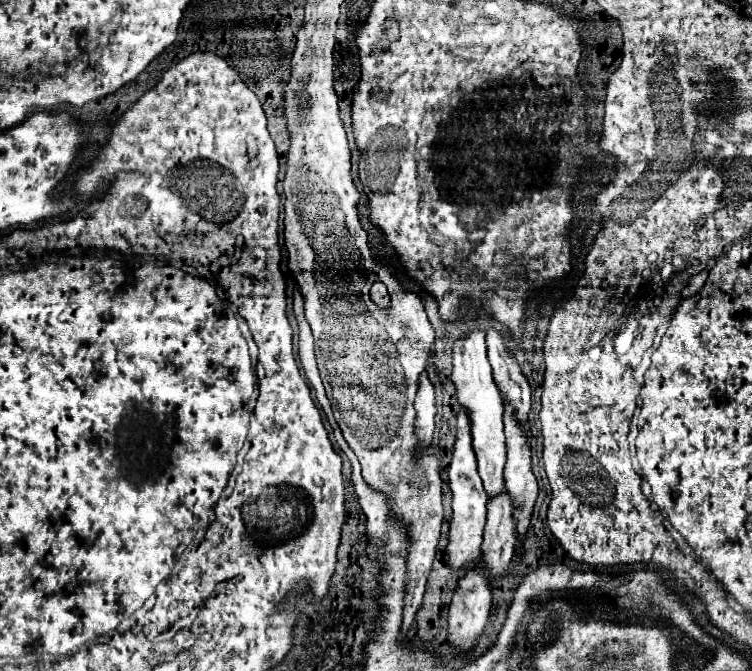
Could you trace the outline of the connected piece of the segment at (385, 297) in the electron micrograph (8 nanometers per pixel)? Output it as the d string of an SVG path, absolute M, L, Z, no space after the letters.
M375 282L373 286L371 286L371 300L375 302L375 306L379 306L379 308L383 308L383 310L387 310L389 306L391 306L391 296L389 296L389 292L387 292L387 286L383 284L383 282Z

